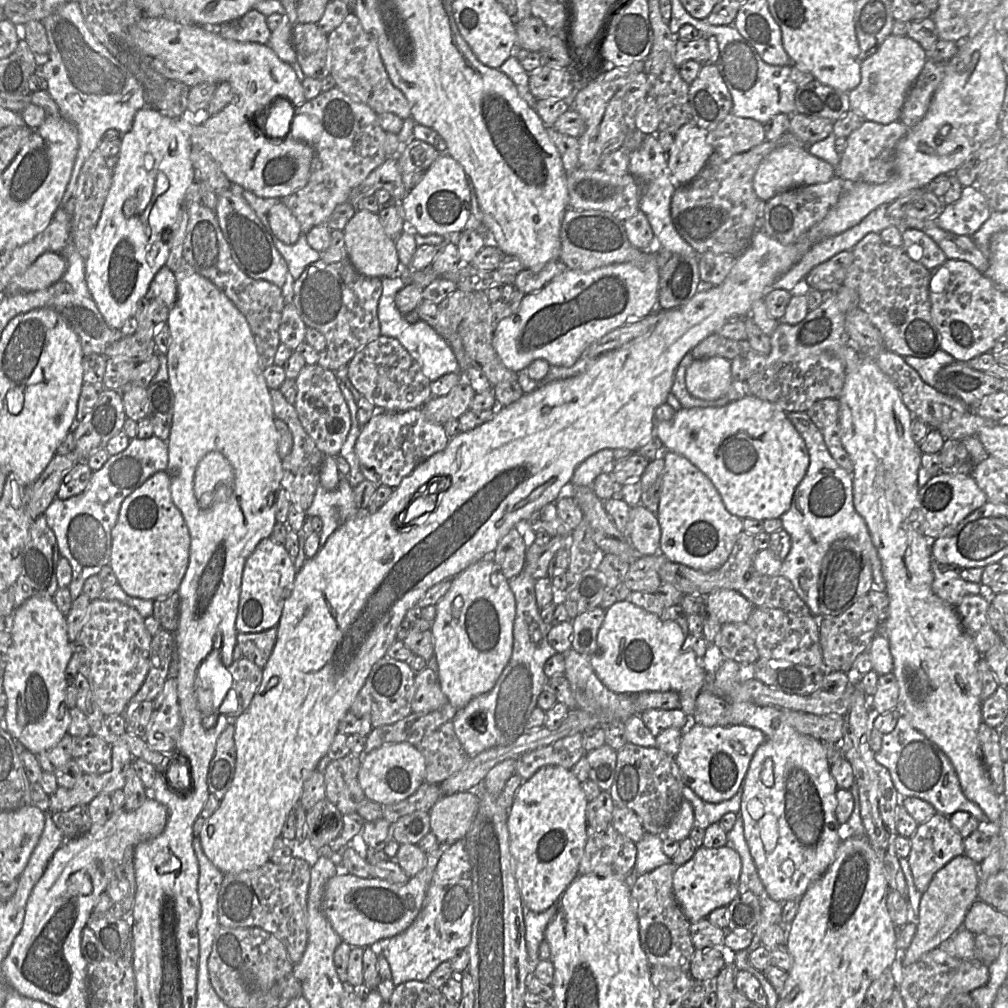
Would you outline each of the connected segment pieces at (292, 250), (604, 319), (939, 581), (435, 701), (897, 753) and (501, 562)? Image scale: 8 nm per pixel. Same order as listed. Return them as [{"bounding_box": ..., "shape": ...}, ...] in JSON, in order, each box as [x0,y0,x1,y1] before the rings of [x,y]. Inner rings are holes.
[{"bounding_box":[275,234,322,280],"shape":[[[301,234],[296,243],[287,245],[275,239],[275,245],[288,266],[288,274],[294,280],[312,263],[322,258],[307,242],[307,235]]]},{"bounding_box":[493,259,659,372],"shape":[[[657,259],[655,264],[631,264],[631,263],[618,263],[597,268],[588,272],[580,270],[570,270],[566,269],[561,274],[555,276],[549,283],[547,283],[543,288],[536,292],[526,294],[520,304],[519,309],[516,312],[506,318],[504,318],[497,327],[494,329],[493,333],[493,347],[501,359],[502,363],[513,372],[519,372],[522,369],[527,368],[536,359],[545,359],[550,366],[562,366],[571,367],[578,359],[581,357],[583,351],[594,341],[604,336],[609,331],[620,327],[627,323],[632,323],[638,321],[647,315],[651,314],[653,311],[659,311],[658,308],[658,290],[659,290],[659,268],[657,264]]]},{"bounding_box":[931,557,981,606],"shape":[[[931,557],[932,589],[938,597],[956,606],[964,596],[981,592],[981,583],[965,581],[959,576],[958,572],[943,566],[945,565],[938,564]]]},{"bounding_box":[411,667,448,713],"shape":[[[426,667],[415,675],[415,695],[411,704],[413,713],[429,713],[448,702],[442,692],[437,674]]]},{"bounding_box":[875,713,988,822],"shape":[[[905,713],[898,717],[895,728],[883,735],[881,749],[875,754],[876,762],[888,769],[898,793],[930,803],[937,813],[950,817],[958,811],[968,812],[980,822],[988,820],[981,808],[963,794],[956,771],[944,751],[910,724]]]},{"bounding_box":[492,527,527,579],"shape":[[[513,527],[498,543],[492,559],[506,579],[517,576],[525,566],[527,546],[523,536]]]}]

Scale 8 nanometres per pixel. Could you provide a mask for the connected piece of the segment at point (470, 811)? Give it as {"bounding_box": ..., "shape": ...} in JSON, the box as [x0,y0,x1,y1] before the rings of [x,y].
{"bounding_box":[430,792,479,846],"shape":[[[471,792],[443,796],[430,809],[430,830],[440,845],[450,846],[465,838],[478,810],[479,799]]]}

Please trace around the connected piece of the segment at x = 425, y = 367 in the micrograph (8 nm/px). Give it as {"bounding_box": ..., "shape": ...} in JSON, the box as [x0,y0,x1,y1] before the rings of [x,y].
{"bounding_box":[378,276,459,381],"shape":[[[404,276],[382,278],[383,289],[378,303],[381,336],[397,339],[418,362],[423,374],[430,381],[434,381],[445,374],[459,372],[459,364],[450,345],[428,323],[421,319],[416,323],[409,323],[397,309],[395,296],[408,283],[408,279]]]}

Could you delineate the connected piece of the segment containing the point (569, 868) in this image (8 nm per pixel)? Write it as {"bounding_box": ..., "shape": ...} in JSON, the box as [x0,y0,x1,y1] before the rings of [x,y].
{"bounding_box":[507,766,587,912],"shape":[[[562,766],[540,768],[517,790],[507,817],[509,849],[515,860],[515,878],[522,903],[530,910],[542,912],[558,903],[565,889],[578,876],[578,865],[587,841],[587,803],[581,783]]]}

